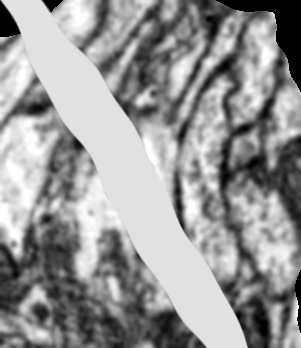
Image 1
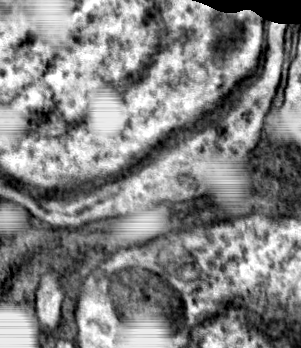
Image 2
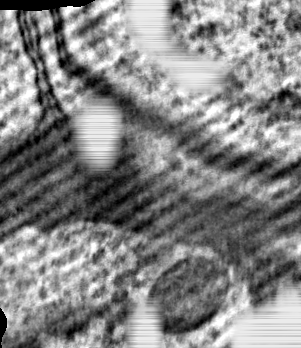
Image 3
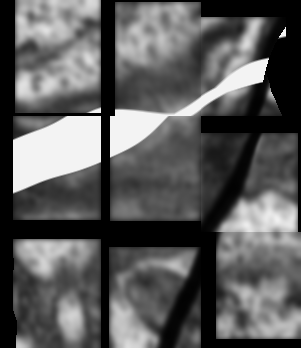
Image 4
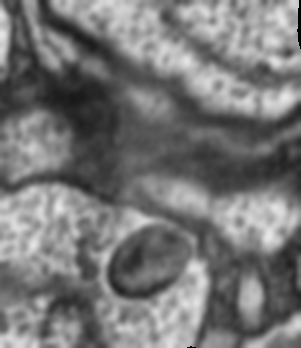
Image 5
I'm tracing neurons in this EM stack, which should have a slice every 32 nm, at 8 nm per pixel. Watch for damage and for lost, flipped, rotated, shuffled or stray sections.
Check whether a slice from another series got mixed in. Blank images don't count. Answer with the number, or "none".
1

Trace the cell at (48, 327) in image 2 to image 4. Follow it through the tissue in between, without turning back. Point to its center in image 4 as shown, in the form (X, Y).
(69, 308)

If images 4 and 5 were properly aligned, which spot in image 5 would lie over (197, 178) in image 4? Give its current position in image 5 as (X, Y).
(122, 169)

